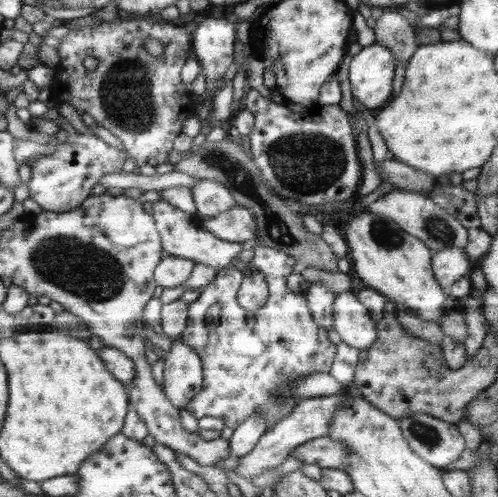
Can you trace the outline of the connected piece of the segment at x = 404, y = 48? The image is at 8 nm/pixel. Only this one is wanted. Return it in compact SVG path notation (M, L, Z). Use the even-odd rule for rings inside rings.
M385 8L383 14L376 20L375 42L388 47L394 53L396 66L399 64L407 66L417 49L413 27L398 8Z

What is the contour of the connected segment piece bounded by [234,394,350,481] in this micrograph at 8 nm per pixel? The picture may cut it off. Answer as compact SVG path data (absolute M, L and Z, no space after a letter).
M326 395L310 397L298 400L298 403L292 407L290 415L280 419L274 427L268 429L260 438L260 441L254 446L254 449L246 454L243 458L239 458L238 466L234 469L234 474L240 478L252 480L255 476L260 476L267 470L276 468L279 464L288 458L288 454L293 452L298 446L328 434L330 427L330 419L334 412L338 411L338 407L342 407L342 403L350 402L348 396Z

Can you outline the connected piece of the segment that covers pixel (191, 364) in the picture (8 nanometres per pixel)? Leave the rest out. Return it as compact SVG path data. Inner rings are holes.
M181 340L172 343L170 352L164 358L164 382L162 390L172 406L187 407L188 402L200 393L203 384L203 366L195 351Z

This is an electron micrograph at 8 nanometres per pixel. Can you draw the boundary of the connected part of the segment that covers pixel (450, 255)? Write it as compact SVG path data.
M465 247L446 248L433 254L431 258L434 279L447 292L452 284L472 271L473 264Z

